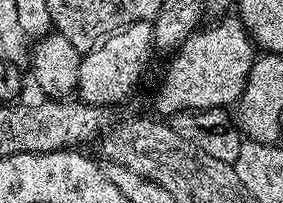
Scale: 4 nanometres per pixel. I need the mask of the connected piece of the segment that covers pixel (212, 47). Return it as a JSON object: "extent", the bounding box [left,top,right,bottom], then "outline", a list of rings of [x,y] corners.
{"extent":[156,16,258,116],"outline":[[[224,16],[217,22],[220,22],[217,26],[205,25],[191,34],[175,51],[173,58],[176,59],[169,64],[156,94],[157,115],[175,116],[189,110],[232,108],[243,96],[252,62],[258,57],[257,47],[239,17]]]}

